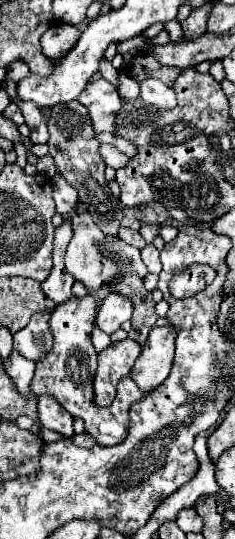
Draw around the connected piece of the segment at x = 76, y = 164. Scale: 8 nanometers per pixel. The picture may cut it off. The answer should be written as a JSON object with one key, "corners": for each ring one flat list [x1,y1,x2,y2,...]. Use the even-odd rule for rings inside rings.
{"corners":[[68,101,52,107,52,113,48,117,48,133,48,153,54,157,58,173,78,191,78,197,88,205,88,213,94,217,96,225,106,235,118,235,118,227,122,221,122,215,118,215,120,205,104,183,106,165,100,163,100,143,92,131,92,125,88,123,88,109,78,101]]}

